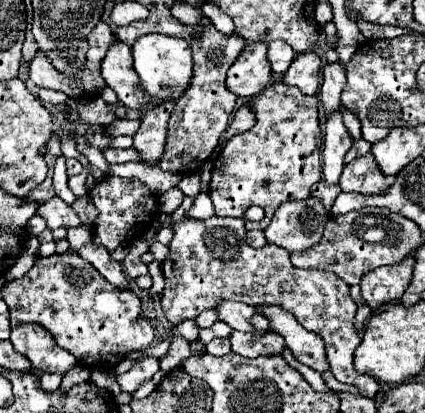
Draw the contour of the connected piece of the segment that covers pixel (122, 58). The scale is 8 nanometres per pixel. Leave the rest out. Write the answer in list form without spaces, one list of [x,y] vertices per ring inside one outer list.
[[[124,42],[110,46],[106,58],[102,60],[102,76],[126,108],[140,110],[146,106],[148,94],[142,90],[138,74],[134,74],[130,46],[126,46]]]

